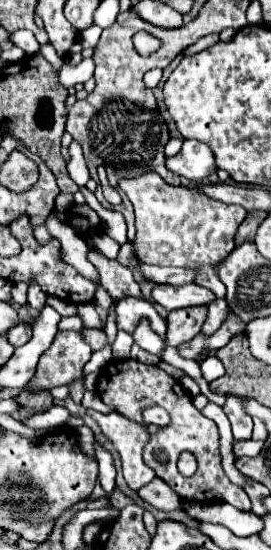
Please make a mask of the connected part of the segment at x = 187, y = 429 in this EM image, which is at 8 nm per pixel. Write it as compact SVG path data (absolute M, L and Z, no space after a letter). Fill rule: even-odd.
M127 359L127 361L111 361L101 371L99 381L97 381L97 391L99 391L105 405L109 405L113 411L121 413L123 417L127 417L127 419L131 419L135 423L143 423L141 413L147 407L159 405L159 407L169 411L171 425L167 429L147 425L147 433L149 433L151 441L147 443L147 449L143 449L143 461L145 461L147 467L151 467L155 471L155 475L159 479L163 479L167 485L171 485L171 489L175 489L183 501L197 501L197 503L225 501L225 503L231 503L233 507L237 507L241 511L251 509L251 501L249 501L247 493L239 485L231 483L227 479L225 471L223 471L221 453L219 453L217 425L211 419L205 419L193 407L191 397L187 397L187 393L179 385L179 381L169 377L157 365L145 365L145 363L139 363L135 359ZM157 449L165 449L169 453L169 463L167 465L159 465L153 459L153 455L147 453L147 451L157 451ZM183 451L191 451L195 455L195 459L197 459L197 473L193 477L189 477L189 479L185 479L177 471L177 459L179 459L179 455Z

